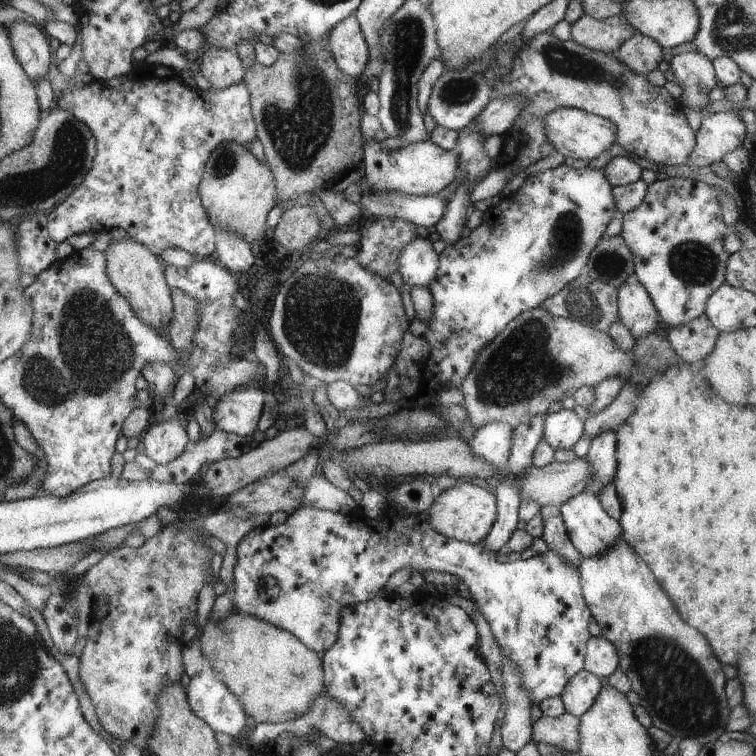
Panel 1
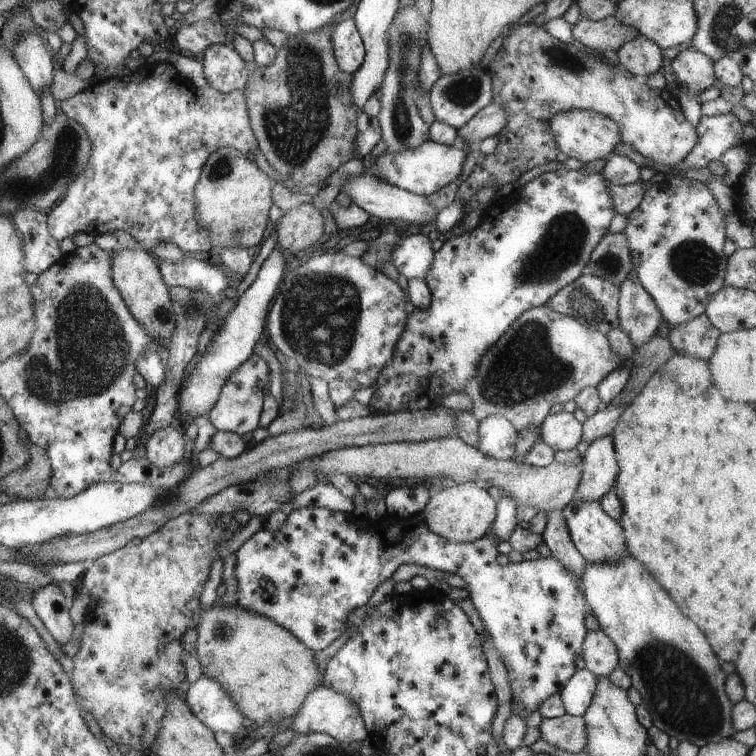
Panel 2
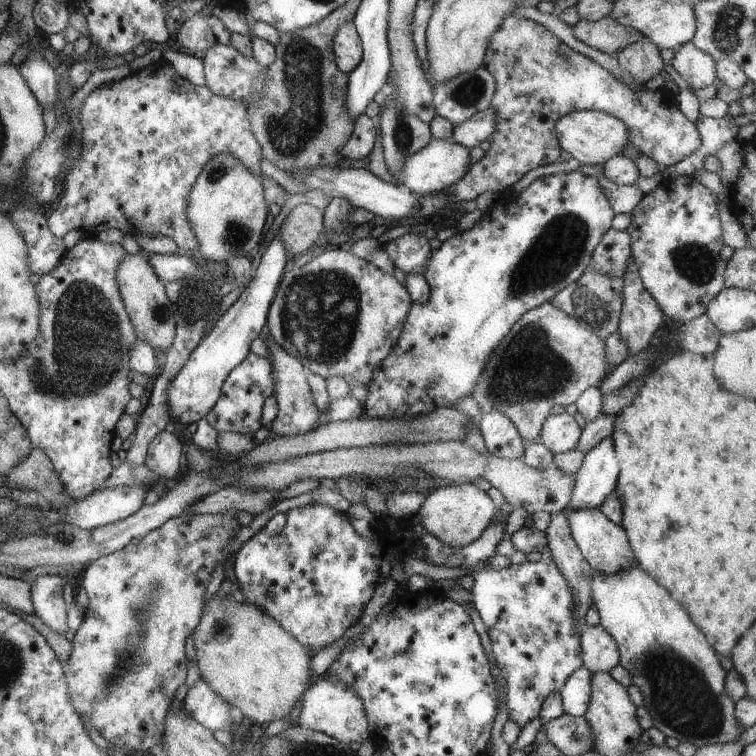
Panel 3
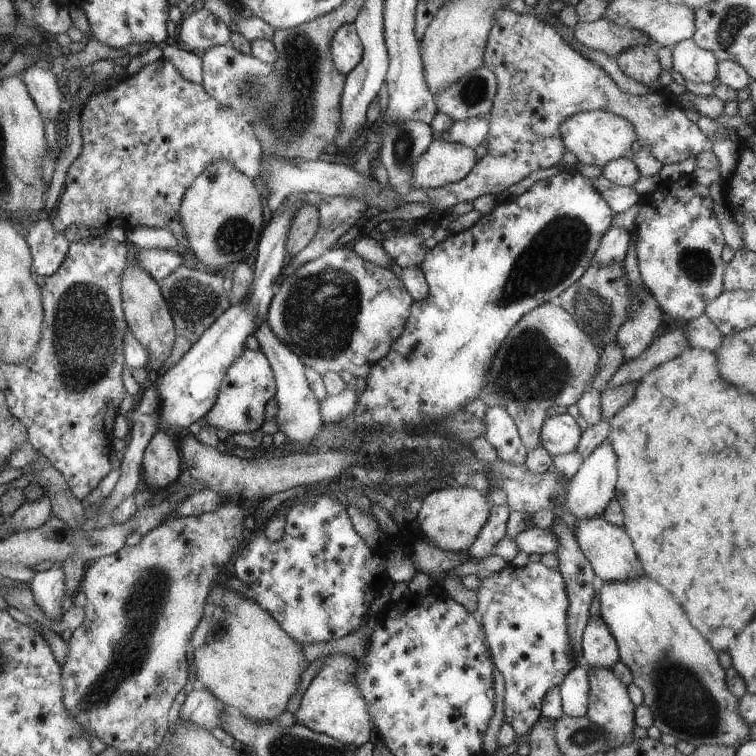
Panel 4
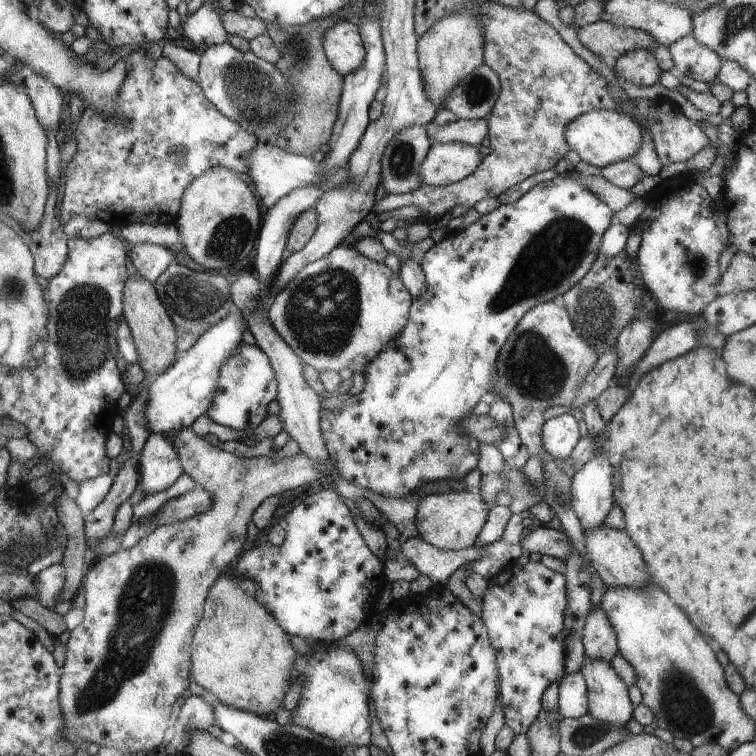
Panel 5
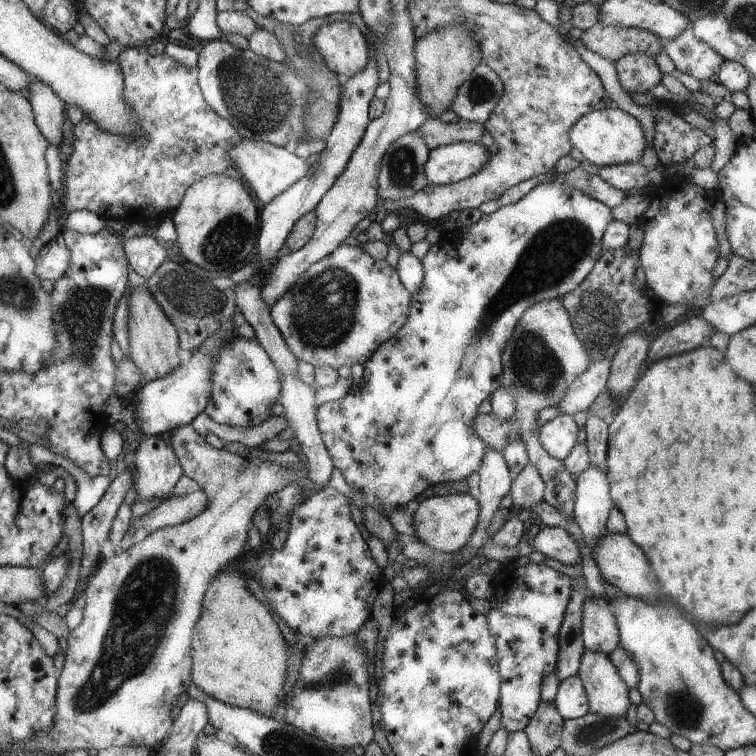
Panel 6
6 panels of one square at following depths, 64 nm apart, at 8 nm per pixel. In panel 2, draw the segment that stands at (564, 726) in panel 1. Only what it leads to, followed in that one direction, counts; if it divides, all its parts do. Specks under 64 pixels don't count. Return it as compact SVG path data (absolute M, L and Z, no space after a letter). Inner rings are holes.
M565 713L557 718L544 718L539 726L540 738L566 752L580 753L586 746L586 728L582 717Z

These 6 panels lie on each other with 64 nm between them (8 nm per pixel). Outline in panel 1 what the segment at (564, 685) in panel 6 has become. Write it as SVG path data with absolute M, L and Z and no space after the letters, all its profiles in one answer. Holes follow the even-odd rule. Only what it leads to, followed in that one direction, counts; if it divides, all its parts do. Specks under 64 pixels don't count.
M585 670L578 672L569 681L569 685L562 692L561 700L567 713L580 717L585 714L604 686L605 680L590 674Z

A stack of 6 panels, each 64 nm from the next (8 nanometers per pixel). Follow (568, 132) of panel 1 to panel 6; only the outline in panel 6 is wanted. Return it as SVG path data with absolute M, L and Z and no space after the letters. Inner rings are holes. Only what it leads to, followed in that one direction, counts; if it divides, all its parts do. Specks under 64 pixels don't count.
M615 107L607 109L592 110L589 114L582 116L574 124L570 132L570 140L573 140L574 148L580 150L584 158L596 166L612 166L614 164L638 163L642 154L646 151L646 140L644 126L640 124L637 117Z

